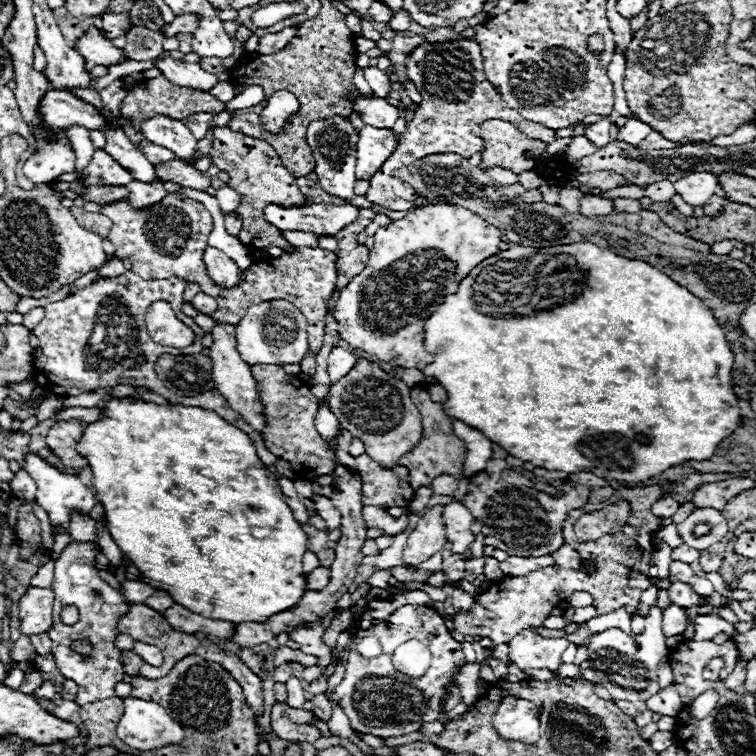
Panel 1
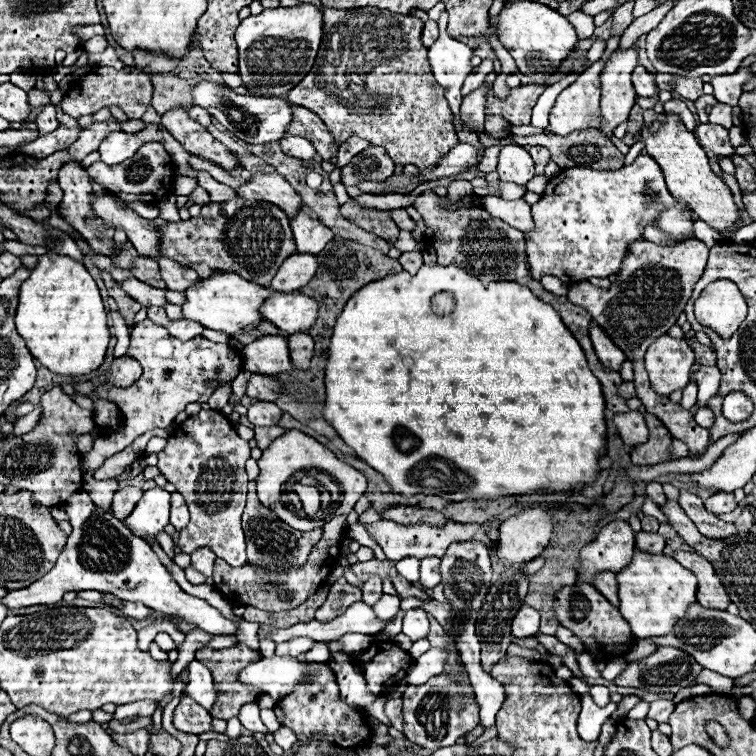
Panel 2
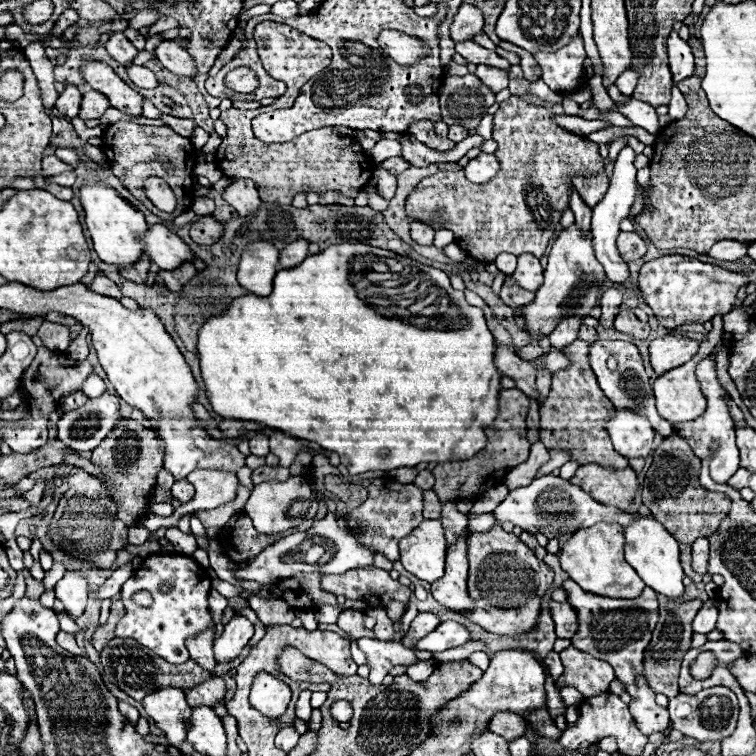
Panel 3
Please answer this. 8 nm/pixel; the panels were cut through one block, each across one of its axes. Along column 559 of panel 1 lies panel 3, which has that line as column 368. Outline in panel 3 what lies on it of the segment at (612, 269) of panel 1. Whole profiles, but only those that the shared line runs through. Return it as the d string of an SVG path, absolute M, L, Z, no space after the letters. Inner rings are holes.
M336 244L318 254L310 254L296 268L278 270L270 296L244 294L236 298L220 314L210 316L208 322L204 322L204 326L198 332L200 368L202 368L204 382L206 382L210 404L218 416L260 422L264 426L278 428L290 436L318 442L324 450L336 452L342 458L342 464L352 470L352 474L362 474L368 470L394 470L394 468L404 468L404 466L416 466L420 462L448 462L450 458L466 460L478 454L478 450L482 450L482 446L486 444L486 434L482 426L486 428L494 424L498 416L498 390L500 390L502 374L494 366L494 350L496 350L496 344L494 344L492 332L486 326L484 312L476 306L466 304L464 292L454 290L450 286L450 278L446 272L430 268L430 266L422 266L420 262L408 256L398 256L394 252L374 248L374 246L364 246L364 244ZM430 306L434 306L434 316L430 320L420 318L420 314L424 314L424 310ZM394 318L406 318L406 322L420 322L422 328L404 324Z

